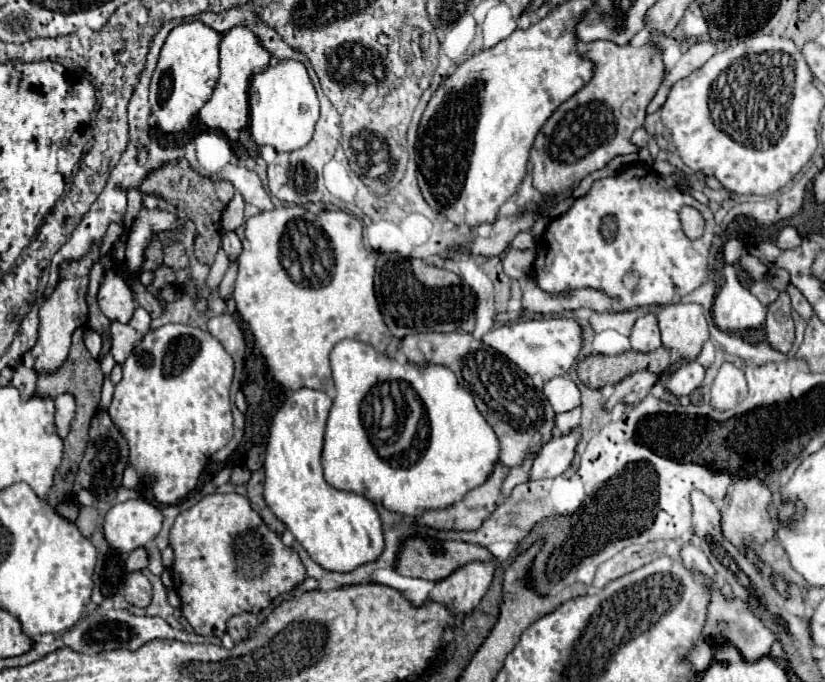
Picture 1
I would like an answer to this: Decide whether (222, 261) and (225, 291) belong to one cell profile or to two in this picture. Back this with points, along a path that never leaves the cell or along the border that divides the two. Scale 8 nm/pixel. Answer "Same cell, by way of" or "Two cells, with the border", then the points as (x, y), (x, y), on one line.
Two cells, with the border (218, 288), (220, 282), (222, 281), (222, 278), (224, 277), (224, 274), (228, 271), (231, 261)

